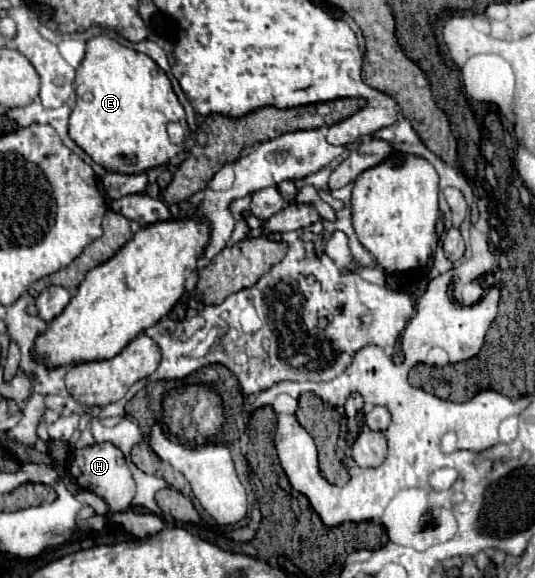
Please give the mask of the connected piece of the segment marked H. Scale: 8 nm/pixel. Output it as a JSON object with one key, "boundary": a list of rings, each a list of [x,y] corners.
{"boundary":[[[95,443],[95,445],[83,447],[83,449],[75,449],[69,471],[77,479],[81,489],[87,489],[87,491],[99,495],[101,499],[105,499],[113,513],[127,511],[131,507],[131,499],[135,495],[135,483],[133,483],[131,471],[127,467],[127,461],[125,461],[121,449],[115,447],[113,443]]]}

